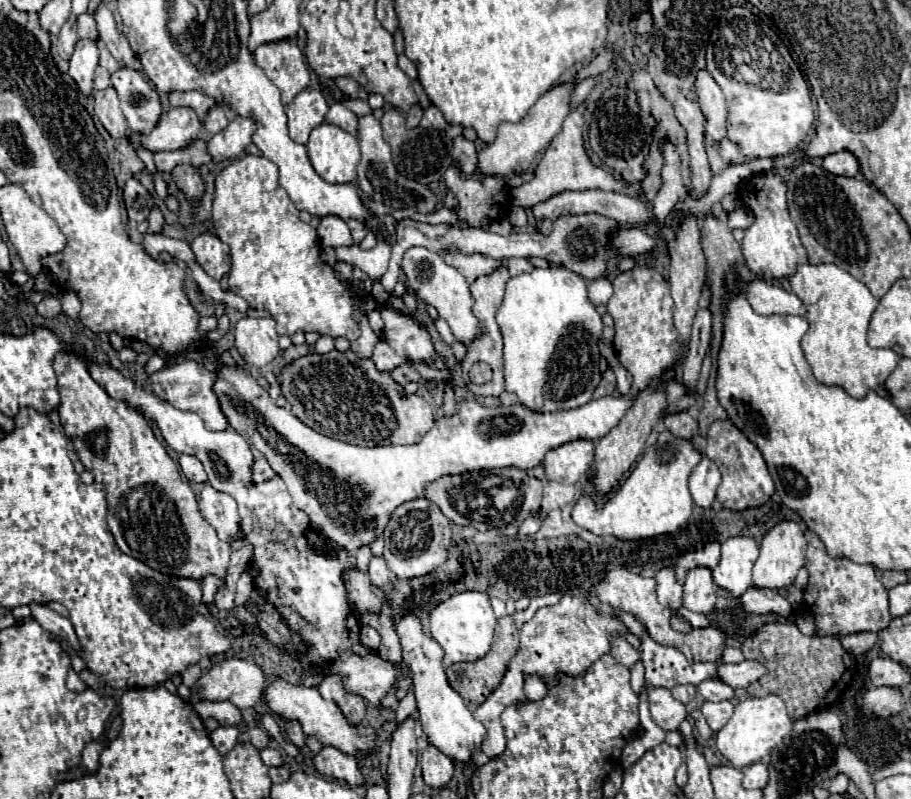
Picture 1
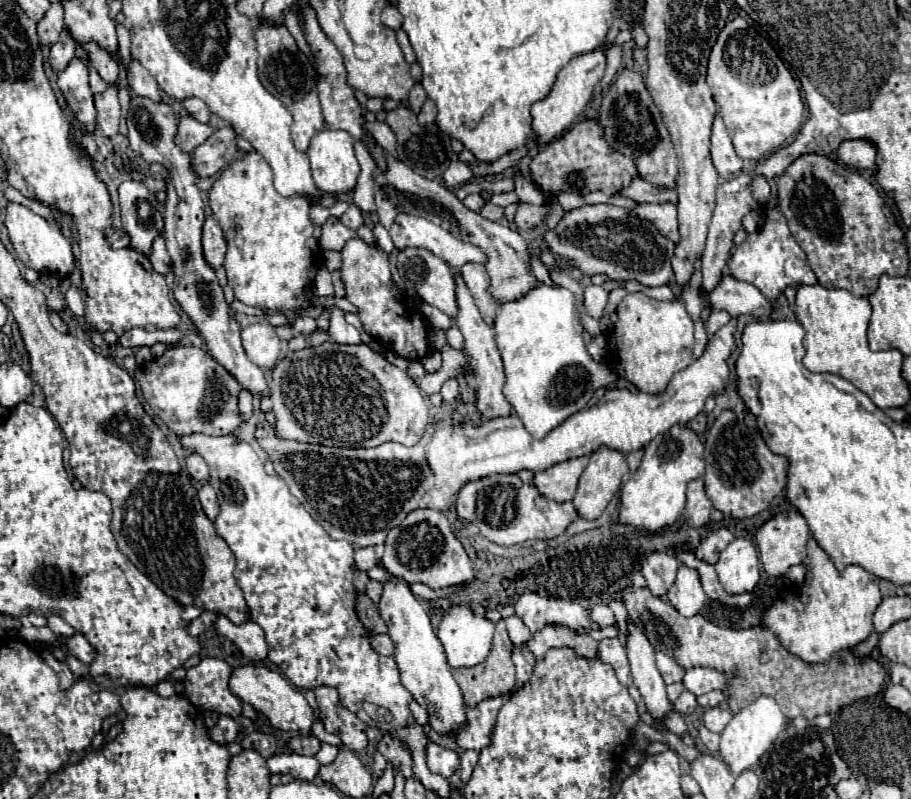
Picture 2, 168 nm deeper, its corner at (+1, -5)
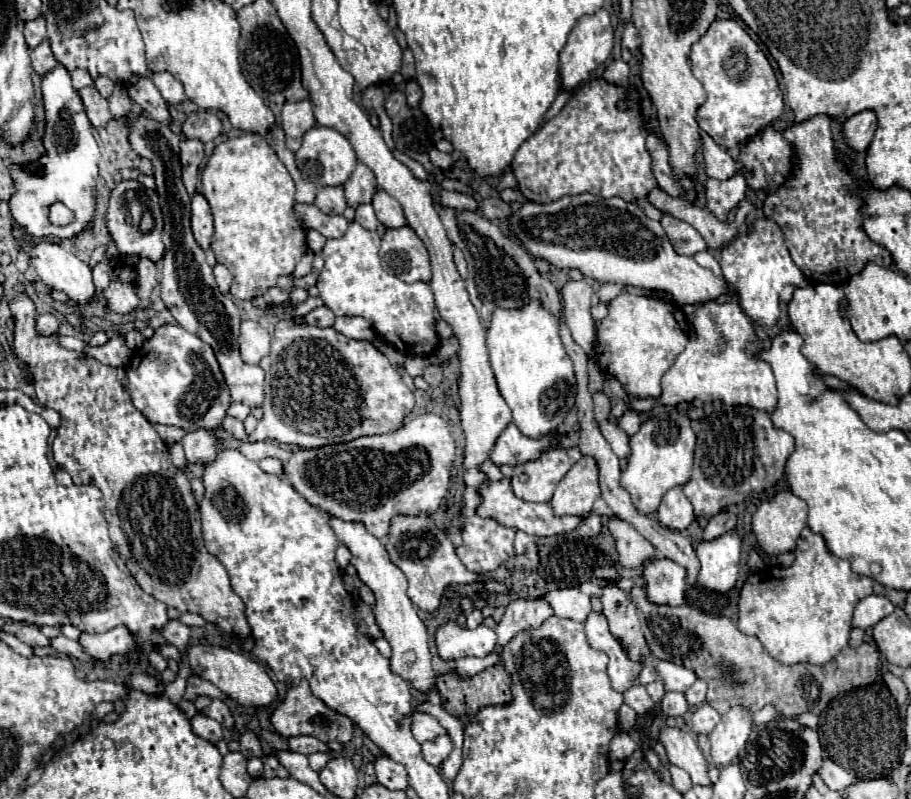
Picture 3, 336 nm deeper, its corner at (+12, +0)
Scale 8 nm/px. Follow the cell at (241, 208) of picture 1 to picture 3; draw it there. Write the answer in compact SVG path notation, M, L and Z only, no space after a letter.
M241 134L217 144L201 172L201 192L211 204L215 216L215 234L211 248L217 262L227 266L233 274L231 294L235 298L257 298L277 284L279 276L291 276L295 264L307 252L307 238L303 224L295 218L295 182L275 150L259 134Z

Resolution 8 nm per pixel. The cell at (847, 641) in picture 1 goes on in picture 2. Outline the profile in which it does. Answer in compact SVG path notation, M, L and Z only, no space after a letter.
M872 633L866 641L862 641L862 643L858 643L854 649L852 649L852 653L856 655L856 657L866 657L866 655L870 655L872 653L872 649L878 645L878 633Z

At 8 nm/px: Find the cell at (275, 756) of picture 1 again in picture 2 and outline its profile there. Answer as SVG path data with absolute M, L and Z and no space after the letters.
M280 753L268 759L270 773L288 773L302 781L312 781L318 775L320 763L310 755L296 755L296 753Z

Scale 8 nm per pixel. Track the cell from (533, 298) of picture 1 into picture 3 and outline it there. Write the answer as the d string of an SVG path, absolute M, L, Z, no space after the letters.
M529 302L521 310L495 310L487 330L487 348L499 392L511 408L521 434L543 438L555 432L575 404L575 374L553 314L537 302Z

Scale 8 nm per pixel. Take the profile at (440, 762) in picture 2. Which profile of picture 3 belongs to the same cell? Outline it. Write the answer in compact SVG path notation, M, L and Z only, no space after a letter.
M443 734L443 736L437 736L435 740L429 740L429 742L423 744L423 758L425 758L431 766L439 768L441 762L451 754L451 750L453 750L451 738L449 738L447 734Z

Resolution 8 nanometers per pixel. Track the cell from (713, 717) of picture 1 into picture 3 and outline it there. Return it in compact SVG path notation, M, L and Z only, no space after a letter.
M701 704L695 712L693 712L693 718L691 718L691 730L695 734L711 734L713 728L717 726L719 722L719 714L715 708L711 708L709 704Z

